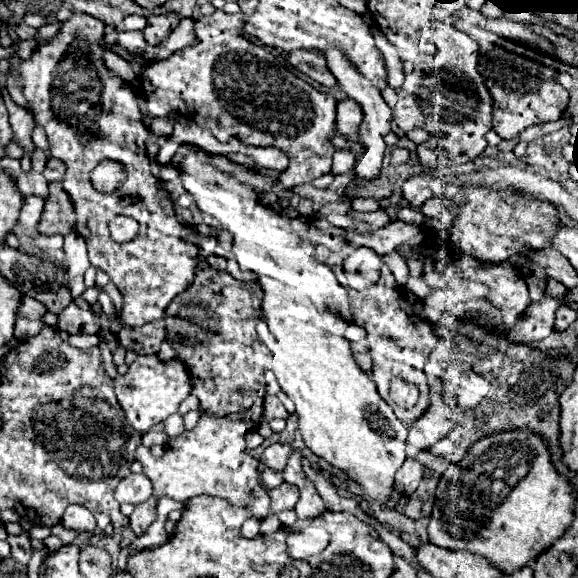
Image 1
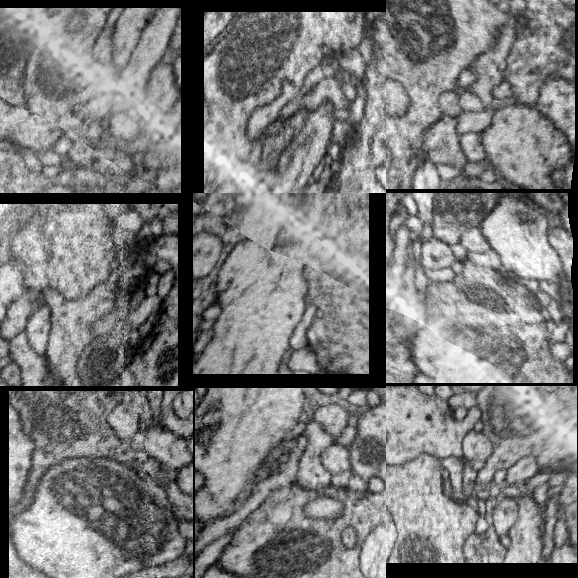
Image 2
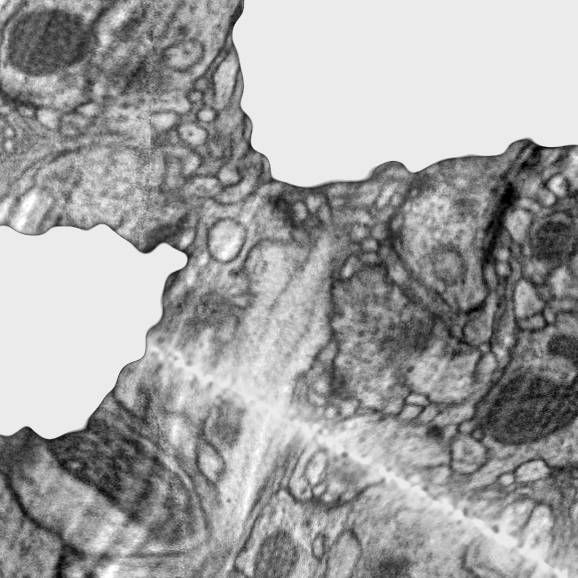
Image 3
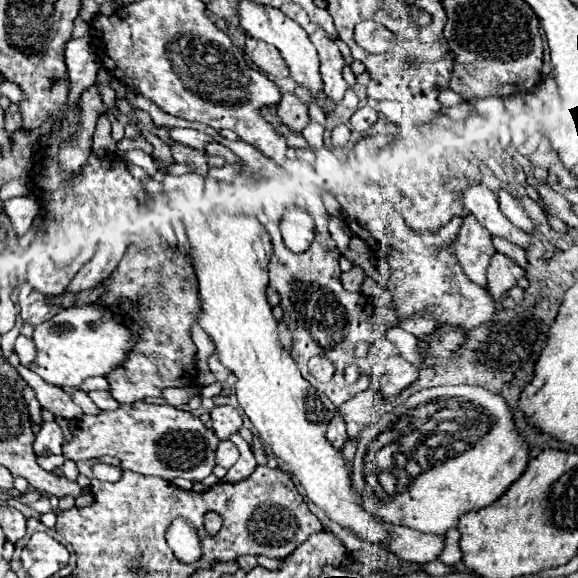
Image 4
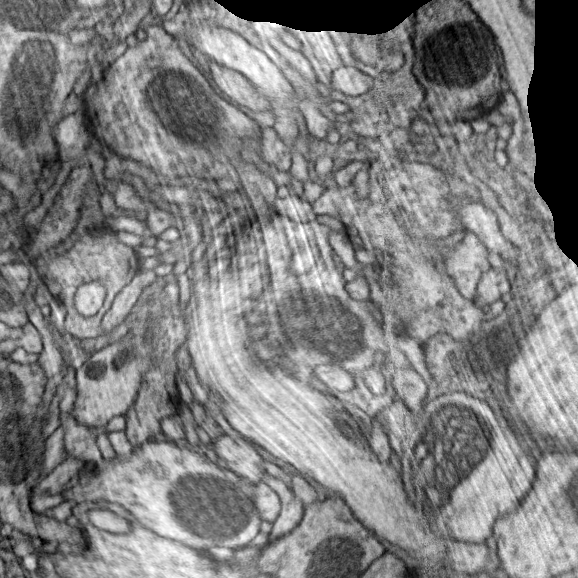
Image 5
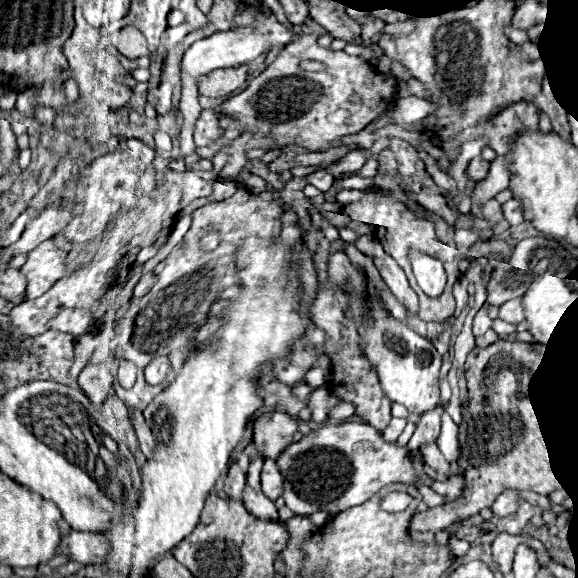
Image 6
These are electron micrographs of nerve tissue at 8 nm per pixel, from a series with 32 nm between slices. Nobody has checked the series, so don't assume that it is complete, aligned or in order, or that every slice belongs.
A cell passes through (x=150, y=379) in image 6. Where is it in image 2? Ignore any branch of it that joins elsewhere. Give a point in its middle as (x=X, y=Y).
(x=185, y=403)

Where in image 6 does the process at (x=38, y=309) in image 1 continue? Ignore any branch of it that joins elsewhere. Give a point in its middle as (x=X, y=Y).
(x=511, y=311)

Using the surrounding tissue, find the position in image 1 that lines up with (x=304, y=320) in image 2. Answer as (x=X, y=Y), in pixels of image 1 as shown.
(x=272, y=339)

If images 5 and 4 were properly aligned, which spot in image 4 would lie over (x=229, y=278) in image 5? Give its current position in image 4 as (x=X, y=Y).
(x=226, y=229)

